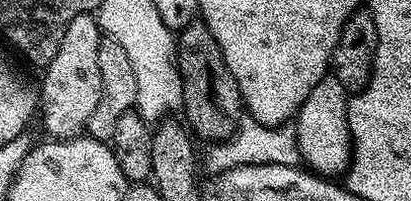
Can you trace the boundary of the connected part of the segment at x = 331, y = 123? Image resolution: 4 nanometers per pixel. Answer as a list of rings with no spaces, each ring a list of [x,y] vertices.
[[[326,74],[314,86],[311,94],[307,94],[295,117],[297,151],[300,159],[306,160],[304,163],[322,178],[337,178],[333,177],[337,175],[340,177],[353,159],[353,135],[349,129],[349,101],[350,97],[343,82],[339,82],[339,78],[335,78],[332,74]]]

